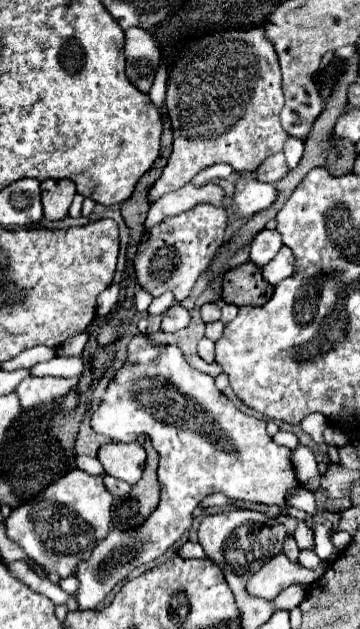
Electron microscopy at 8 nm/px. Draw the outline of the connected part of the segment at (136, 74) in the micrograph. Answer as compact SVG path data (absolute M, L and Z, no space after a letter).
M142 28L126 30L126 76L140 90L150 92L154 76L160 64L160 50L152 36Z

